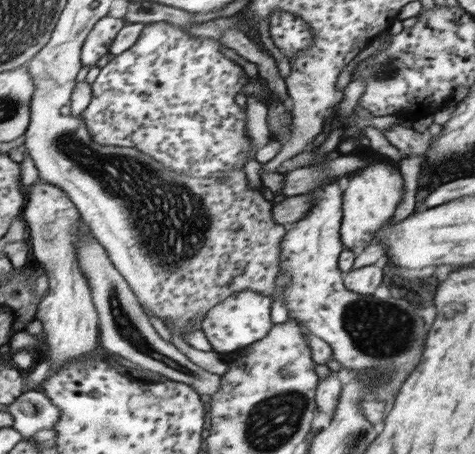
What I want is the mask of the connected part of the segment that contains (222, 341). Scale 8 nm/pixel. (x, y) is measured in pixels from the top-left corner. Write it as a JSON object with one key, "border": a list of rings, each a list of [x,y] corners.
{"border":[[[245,290],[241,291],[241,295],[232,295],[228,301],[212,309],[203,323],[203,330],[215,347],[215,352],[229,355],[267,337],[268,331],[275,325],[271,316],[272,304],[271,296]]]}

